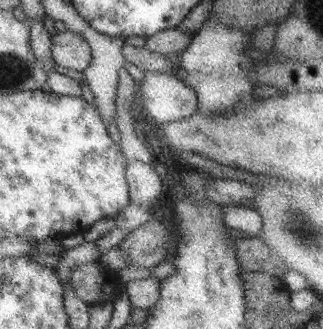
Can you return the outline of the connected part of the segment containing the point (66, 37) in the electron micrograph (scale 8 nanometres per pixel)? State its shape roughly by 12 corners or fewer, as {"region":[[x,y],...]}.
{"region":[[74,32],[52,37],[57,65],[83,72],[92,49]]}

